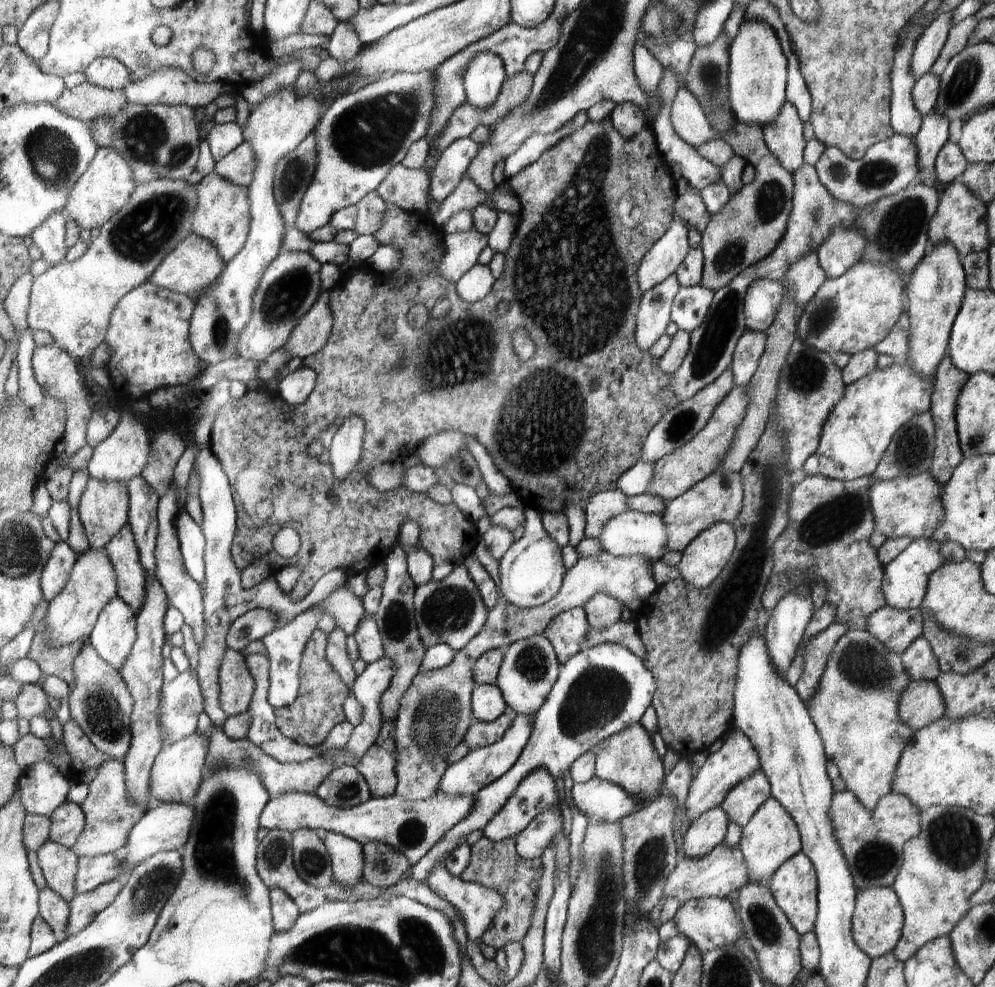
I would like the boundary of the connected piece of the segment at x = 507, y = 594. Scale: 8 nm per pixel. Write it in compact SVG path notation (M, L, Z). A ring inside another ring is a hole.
M528 506L523 511L524 533L499 560L500 596L504 596L504 600L514 604L516 608L532 608L547 603L559 594L567 576L567 568L564 565L563 548L552 540L543 527L542 512Z

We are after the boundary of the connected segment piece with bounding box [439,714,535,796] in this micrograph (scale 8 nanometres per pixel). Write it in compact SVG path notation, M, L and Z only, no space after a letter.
M516 714L512 726L508 728L508 732L504 732L502 740L481 749L471 750L462 760L449 765L444 772L443 780L440 780L439 791L452 796L477 795L478 791L500 779L500 776L506 775L523 754L534 724L534 715Z

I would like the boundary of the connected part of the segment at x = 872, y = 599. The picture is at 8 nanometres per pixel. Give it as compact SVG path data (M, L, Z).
M799 475L796 477L794 488L788 496L788 505L790 506L790 523L787 526L787 530L780 535L780 538L775 542L774 548L774 567L772 568L773 574L782 574L782 572L802 572L806 580L820 580L824 586L826 586L826 603L829 603L835 608L835 619L833 622L840 622L840 624L846 624L848 630L863 630L866 631L868 626L868 616L873 612L879 610L883 606L887 605L887 598L883 592L883 580L886 575L886 568L883 566L882 561L879 559L878 549L871 544L871 536L876 531L875 517L873 516L870 500L870 492L868 488L871 487L871 477L860 477L855 481L842 481L831 479L820 475Z

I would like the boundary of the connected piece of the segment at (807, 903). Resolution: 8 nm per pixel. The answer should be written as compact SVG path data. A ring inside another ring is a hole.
M801 850L798 854L792 856L792 859L788 859L768 880L766 885L771 890L776 904L788 917L800 937L804 936L806 932L814 931L816 916L819 912L819 883L815 864L812 864L807 853Z

